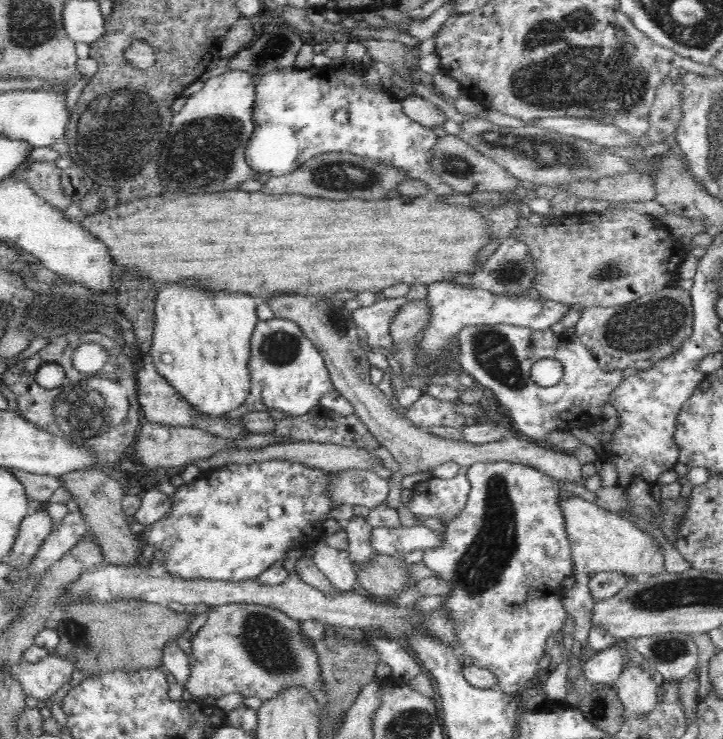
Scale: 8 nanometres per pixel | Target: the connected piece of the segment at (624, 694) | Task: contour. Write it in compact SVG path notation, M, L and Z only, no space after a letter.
M631 661L615 683L626 713L641 720L646 720L657 708L659 701L656 682L649 673Z

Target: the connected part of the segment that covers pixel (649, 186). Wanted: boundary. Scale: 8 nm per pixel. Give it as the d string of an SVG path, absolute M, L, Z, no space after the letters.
M630 172L625 176L606 176L596 183L581 181L575 183L568 192L582 199L589 198L592 201L606 201L608 203L657 200L652 176L640 172Z

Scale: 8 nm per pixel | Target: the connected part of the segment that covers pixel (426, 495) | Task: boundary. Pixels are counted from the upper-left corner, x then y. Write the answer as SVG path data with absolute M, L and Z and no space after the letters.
M466 470L454 478L443 479L432 476L411 488L408 506L415 518L432 518L442 524L458 518L468 504L471 484Z

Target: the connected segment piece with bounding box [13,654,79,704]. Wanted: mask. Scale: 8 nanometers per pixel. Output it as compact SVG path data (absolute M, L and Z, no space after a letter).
M52 654L36 663L24 660L13 667L13 674L23 683L22 687L26 695L36 698L43 704L44 700L50 698L70 681L78 664L77 658L63 658Z

